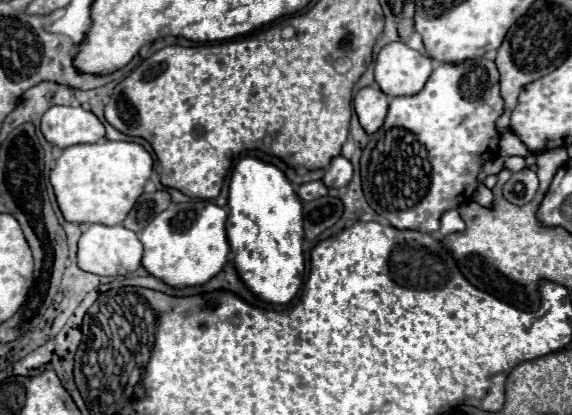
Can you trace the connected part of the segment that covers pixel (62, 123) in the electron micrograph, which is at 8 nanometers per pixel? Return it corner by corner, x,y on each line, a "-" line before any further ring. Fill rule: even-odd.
50,107
42,117
40,131
50,145
60,149
104,139
104,125
92,111
82,107

